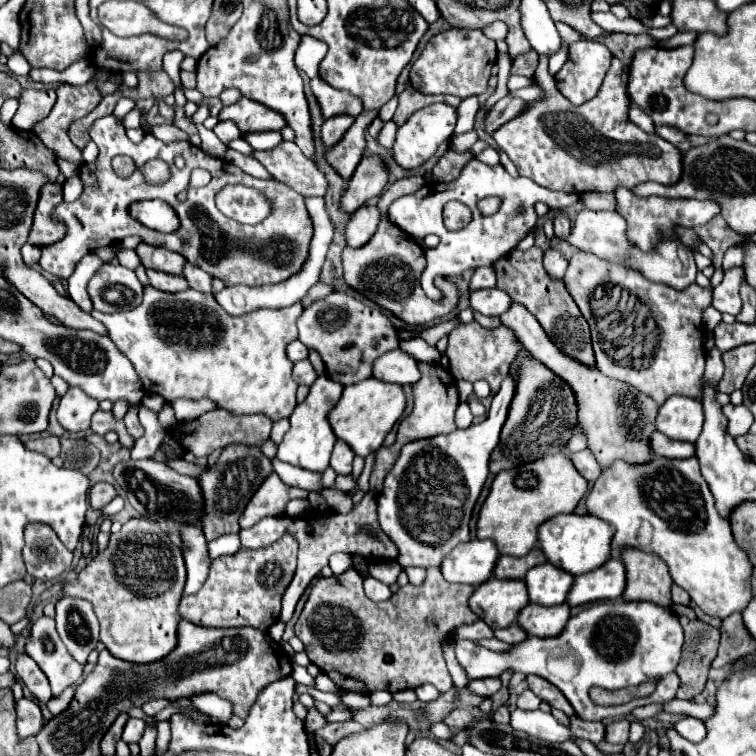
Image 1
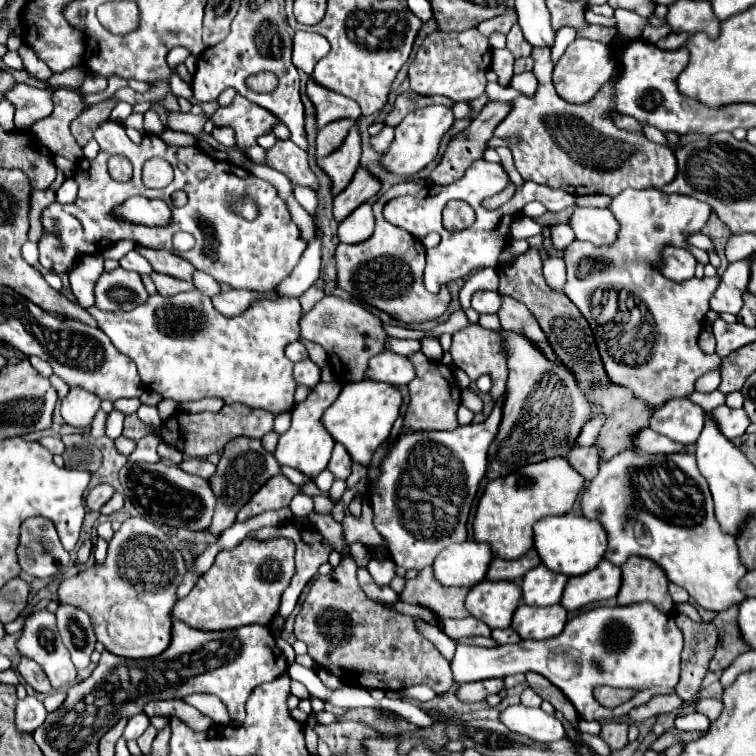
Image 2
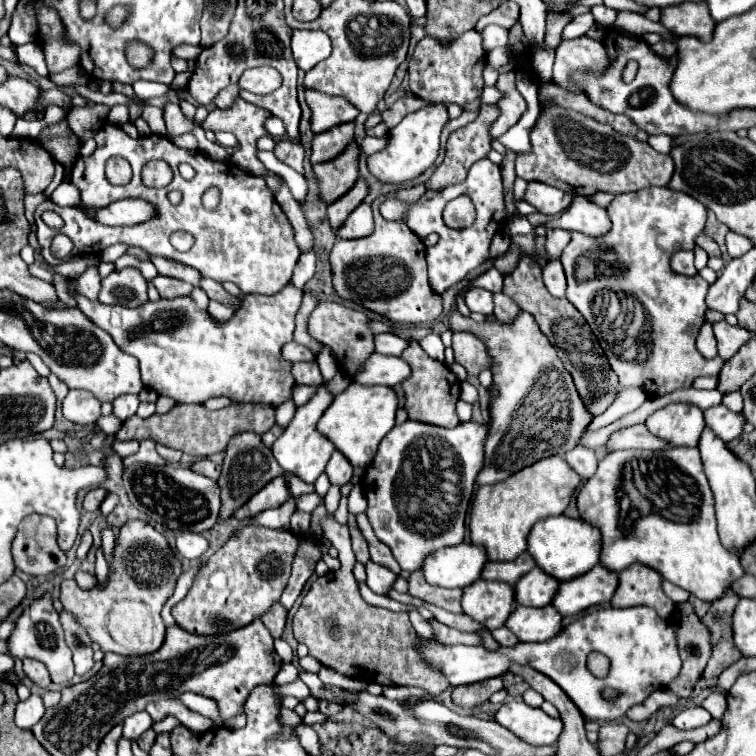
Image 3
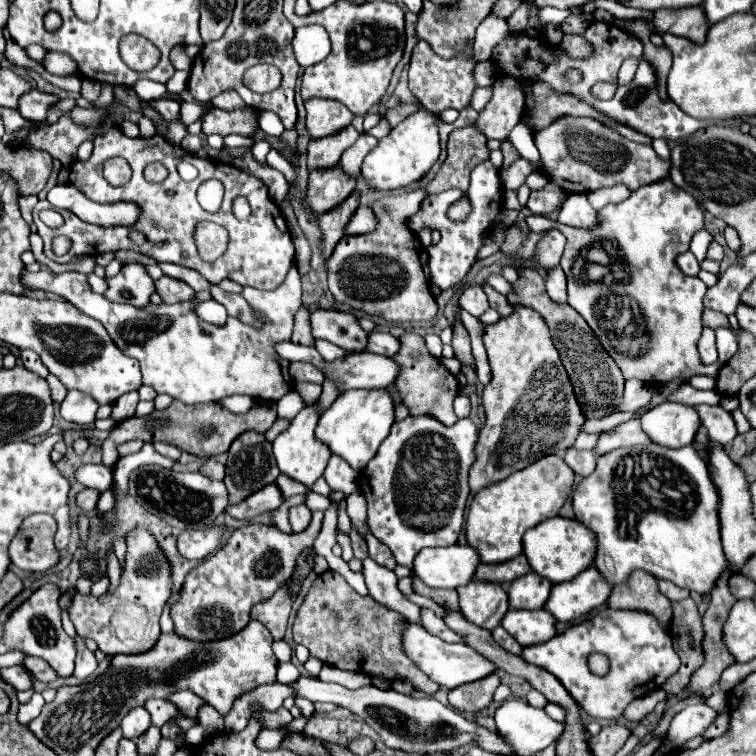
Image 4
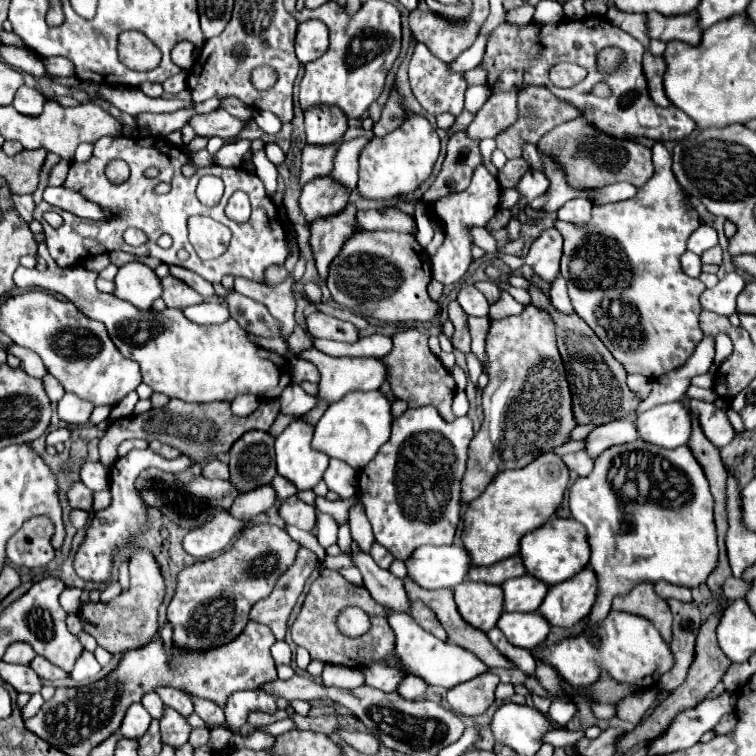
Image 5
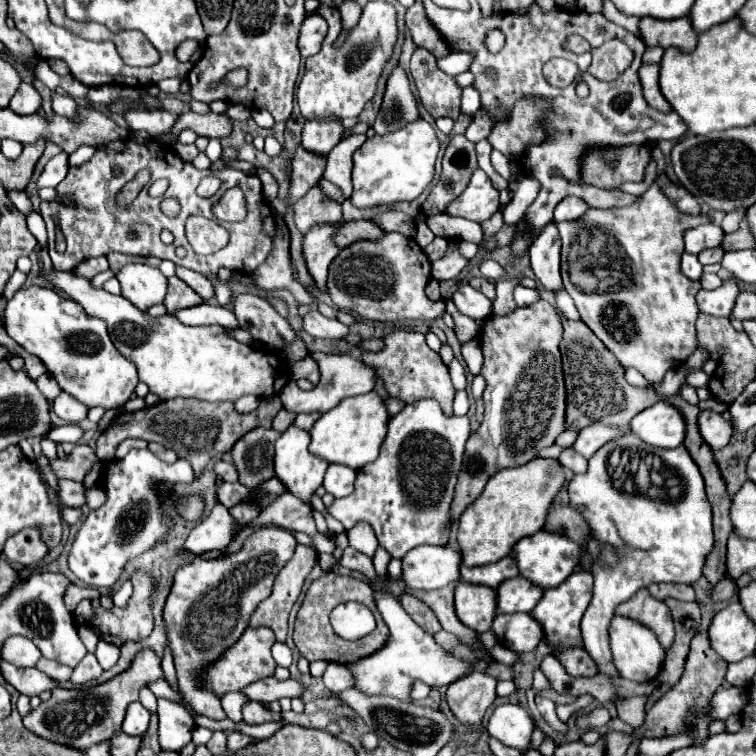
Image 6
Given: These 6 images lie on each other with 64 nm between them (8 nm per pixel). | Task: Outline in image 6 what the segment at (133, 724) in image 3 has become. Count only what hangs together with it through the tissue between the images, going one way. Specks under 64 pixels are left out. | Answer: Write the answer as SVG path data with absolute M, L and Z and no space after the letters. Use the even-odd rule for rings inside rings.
M132 702L126 710L122 732L130 736L142 736L148 730L148 722L150 722L150 712L140 702Z

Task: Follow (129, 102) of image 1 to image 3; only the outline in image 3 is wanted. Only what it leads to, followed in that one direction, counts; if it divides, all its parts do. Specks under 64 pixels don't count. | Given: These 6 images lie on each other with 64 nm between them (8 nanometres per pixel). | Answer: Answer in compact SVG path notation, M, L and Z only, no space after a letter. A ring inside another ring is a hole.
M115 105L111 108L107 121L112 124L122 125L129 121L129 110L126 105Z

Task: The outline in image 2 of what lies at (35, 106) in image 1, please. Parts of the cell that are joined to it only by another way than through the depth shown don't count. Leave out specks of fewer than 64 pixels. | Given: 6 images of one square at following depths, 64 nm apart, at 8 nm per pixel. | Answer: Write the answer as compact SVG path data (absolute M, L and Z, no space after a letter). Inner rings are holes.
M16 84L16 88L12 88L12 92L6 94L6 98L10 102L14 102L16 106L16 128L28 128L30 124L34 124L36 120L44 118L46 114L52 112L52 90L44 88L32 88L26 84Z

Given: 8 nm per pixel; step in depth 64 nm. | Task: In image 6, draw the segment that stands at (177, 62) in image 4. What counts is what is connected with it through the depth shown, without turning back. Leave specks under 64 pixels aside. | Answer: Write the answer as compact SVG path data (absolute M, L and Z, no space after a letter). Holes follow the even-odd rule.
M189 40L186 43L182 42L176 49L175 54L179 61L188 62L192 54L200 49L200 44L195 40Z

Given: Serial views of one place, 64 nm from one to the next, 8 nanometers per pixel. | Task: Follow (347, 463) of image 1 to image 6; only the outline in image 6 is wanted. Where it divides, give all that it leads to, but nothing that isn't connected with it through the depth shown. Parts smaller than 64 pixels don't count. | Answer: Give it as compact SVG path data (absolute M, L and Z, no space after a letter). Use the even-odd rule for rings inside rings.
M330 464L324 476L324 488L336 498L348 496L354 492L356 472L344 464Z

